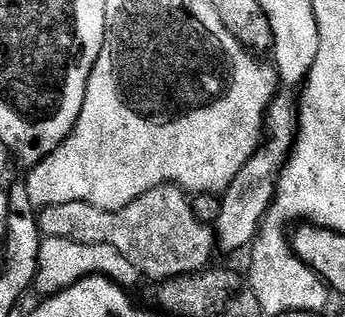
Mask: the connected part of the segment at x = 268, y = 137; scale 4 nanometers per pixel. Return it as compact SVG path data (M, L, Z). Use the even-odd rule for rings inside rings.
M279 93L275 95L274 100L270 102L270 108L266 110L266 122L264 124L264 134L262 136L261 146L254 152L254 156L232 177L232 185L221 192L220 198L223 209L221 210L220 219L214 226L216 245L219 252L234 253L244 248L246 250L253 244L261 230L261 226L270 212L270 206L274 203L274 195L278 191L278 176L281 175L287 159L290 158L290 150L294 148L294 141L298 134L298 113L300 107L290 95Z

